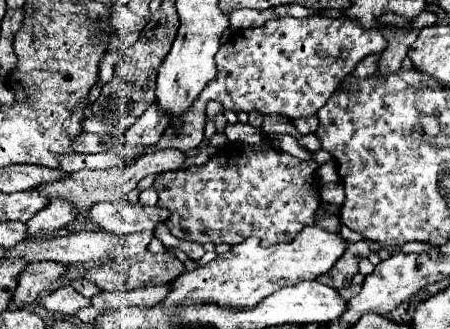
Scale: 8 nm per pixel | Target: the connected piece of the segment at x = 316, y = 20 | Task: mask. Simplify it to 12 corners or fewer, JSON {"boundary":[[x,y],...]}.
{"boundary":[[326,16],[238,30],[184,128],[144,154],[196,148],[204,110],[314,116],[378,30]]}

